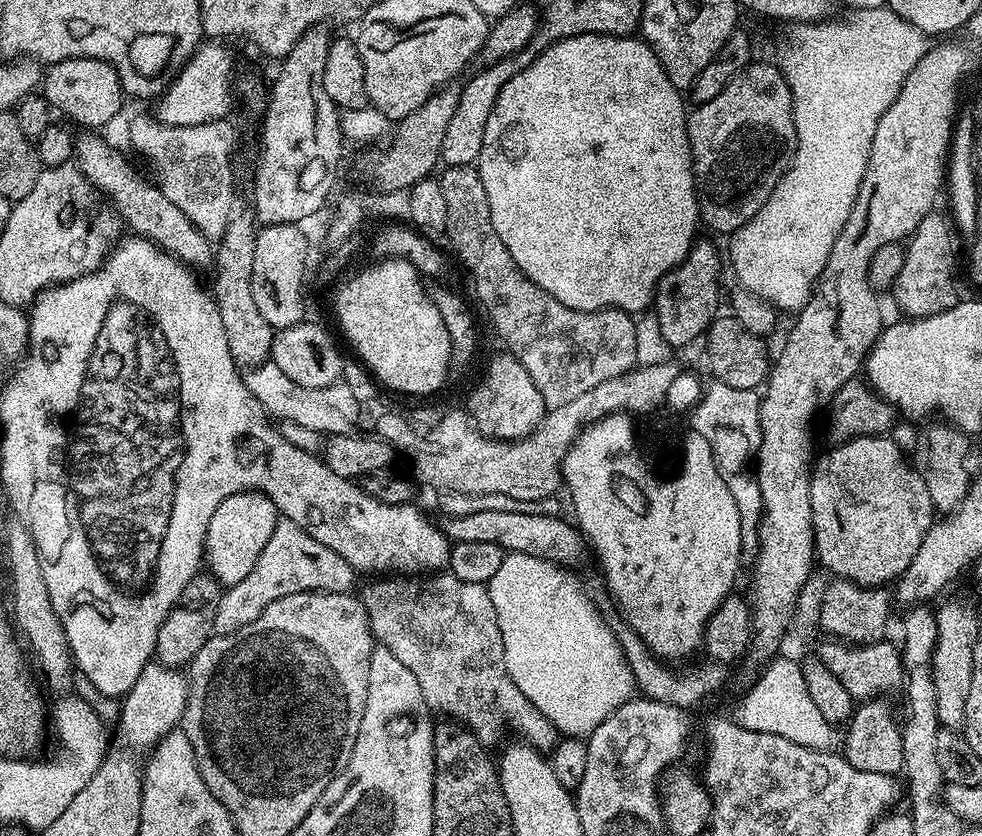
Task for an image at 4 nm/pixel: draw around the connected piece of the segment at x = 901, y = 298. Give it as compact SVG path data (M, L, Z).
M933 210L922 222L918 222L916 231L907 241L902 274L898 274L894 285L896 304L908 318L938 314L942 310L954 307L958 303L956 296L956 255L960 252L961 237L953 223L951 215Z

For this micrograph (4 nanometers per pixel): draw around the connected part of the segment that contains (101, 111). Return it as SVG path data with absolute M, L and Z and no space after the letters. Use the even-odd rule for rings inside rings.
M70 58L51 65L44 73L42 95L51 107L69 116L73 125L81 124L84 130L100 130L120 112L126 103L124 88L120 85L114 66L98 58Z

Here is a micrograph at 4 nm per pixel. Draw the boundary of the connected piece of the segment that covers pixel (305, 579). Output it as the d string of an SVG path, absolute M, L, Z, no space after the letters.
M277 519L274 534L270 534L270 542L258 554L258 562L254 562L254 570L242 578L242 582L225 587L220 593L218 610L214 614L214 632L218 636L229 636L242 626L250 626L270 602L282 598L286 594L299 592L347 592L351 593L352 583L358 579L355 568L342 558L342 554L334 554L330 546L322 546L318 538L310 538L298 522Z

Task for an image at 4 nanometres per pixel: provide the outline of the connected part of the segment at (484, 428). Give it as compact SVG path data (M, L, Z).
M511 354L503 355L489 362L484 377L468 396L466 411L484 436L493 440L520 440L536 429L546 409L542 394L538 394L538 386L534 386L534 382L530 382L530 374L526 374L526 366Z

